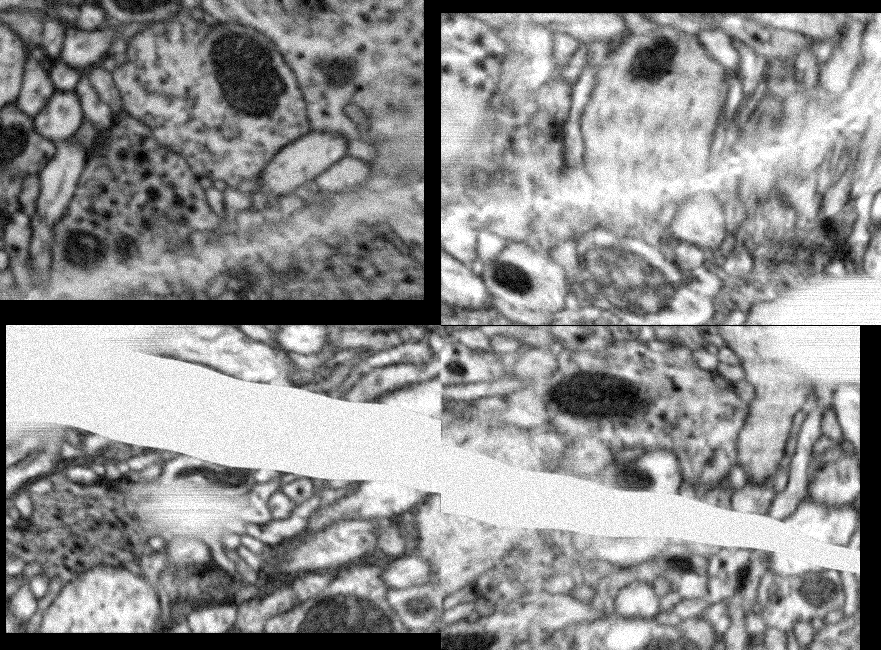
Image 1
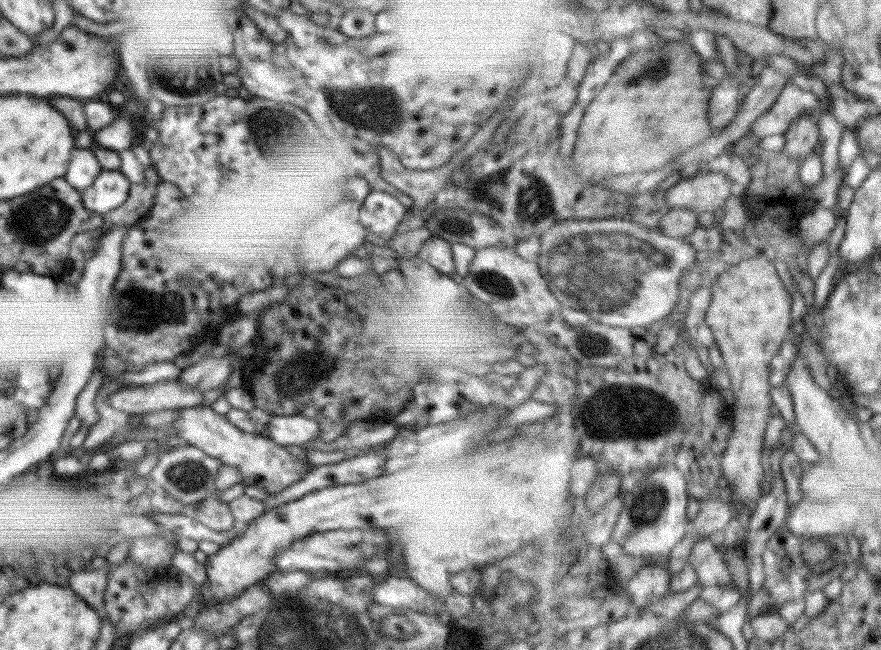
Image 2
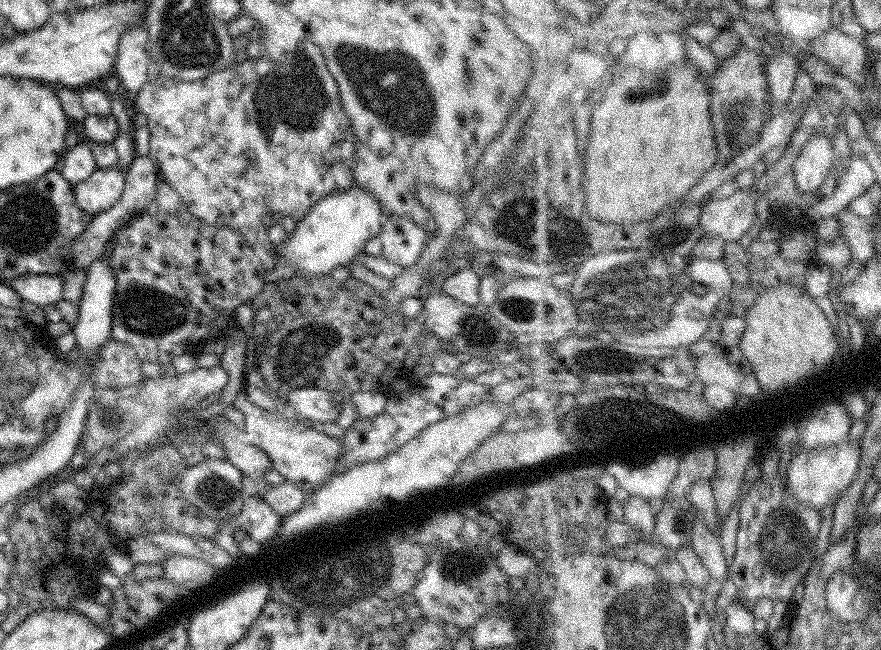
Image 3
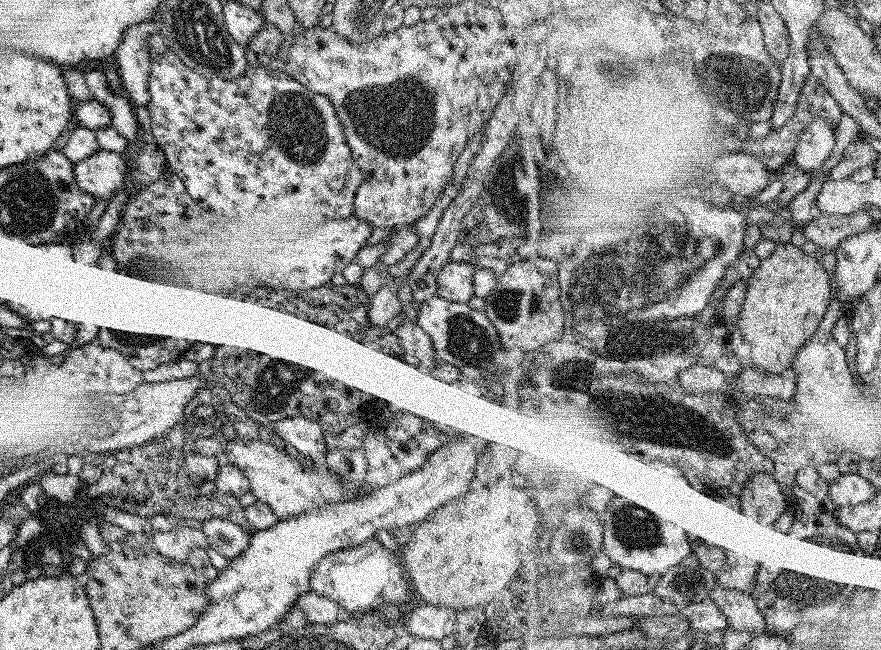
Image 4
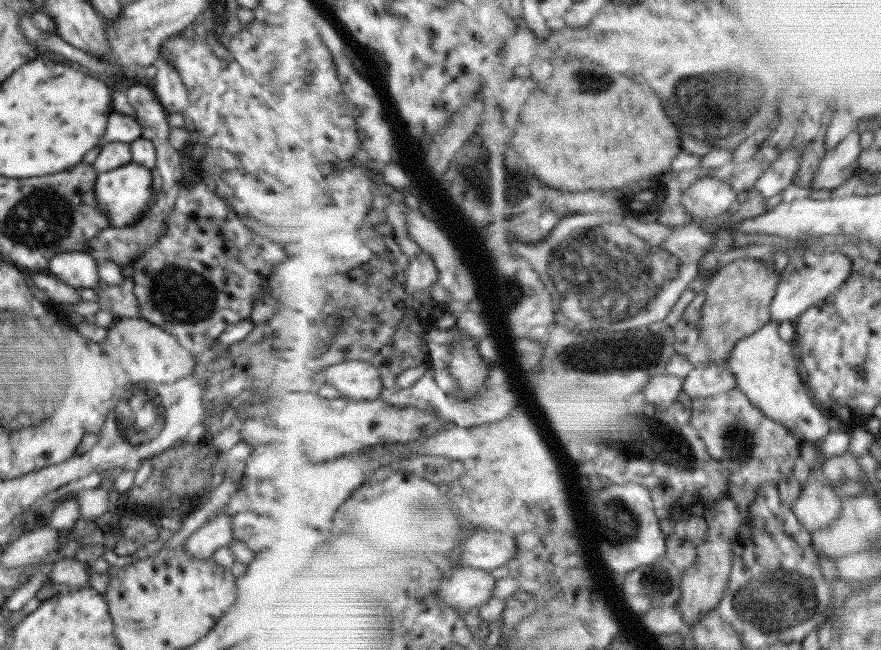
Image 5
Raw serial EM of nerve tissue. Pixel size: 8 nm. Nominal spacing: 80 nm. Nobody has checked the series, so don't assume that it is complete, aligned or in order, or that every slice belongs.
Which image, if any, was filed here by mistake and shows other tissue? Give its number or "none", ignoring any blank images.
none

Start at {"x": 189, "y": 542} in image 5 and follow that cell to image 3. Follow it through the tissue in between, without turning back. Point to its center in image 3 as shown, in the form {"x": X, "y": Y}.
{"x": 192, "y": 573}

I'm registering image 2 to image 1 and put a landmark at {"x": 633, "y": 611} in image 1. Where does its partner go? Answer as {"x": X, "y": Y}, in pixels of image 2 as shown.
{"x": 645, "y": 605}

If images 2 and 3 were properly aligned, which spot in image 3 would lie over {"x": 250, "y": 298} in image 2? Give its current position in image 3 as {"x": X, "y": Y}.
{"x": 259, "y": 279}

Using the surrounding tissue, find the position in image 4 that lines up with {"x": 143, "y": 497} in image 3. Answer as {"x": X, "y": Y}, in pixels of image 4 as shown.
{"x": 127, "y": 486}

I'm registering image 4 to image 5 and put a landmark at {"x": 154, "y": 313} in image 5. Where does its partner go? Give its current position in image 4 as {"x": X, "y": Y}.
{"x": 110, "y": 338}

